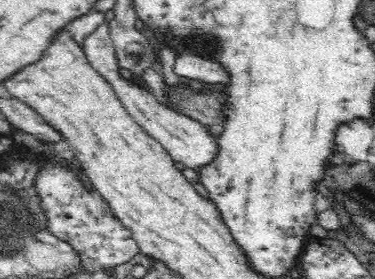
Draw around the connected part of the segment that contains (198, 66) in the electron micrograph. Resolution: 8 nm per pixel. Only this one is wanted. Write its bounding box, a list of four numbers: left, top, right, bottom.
[173,49,231,85]

